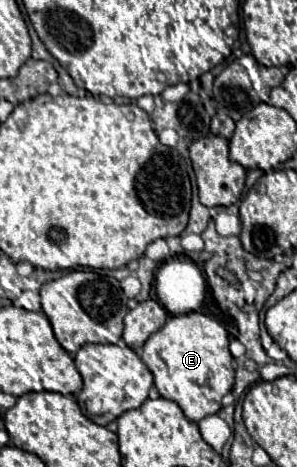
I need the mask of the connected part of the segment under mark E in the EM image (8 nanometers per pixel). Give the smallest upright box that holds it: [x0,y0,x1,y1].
[141,313,235,423]

